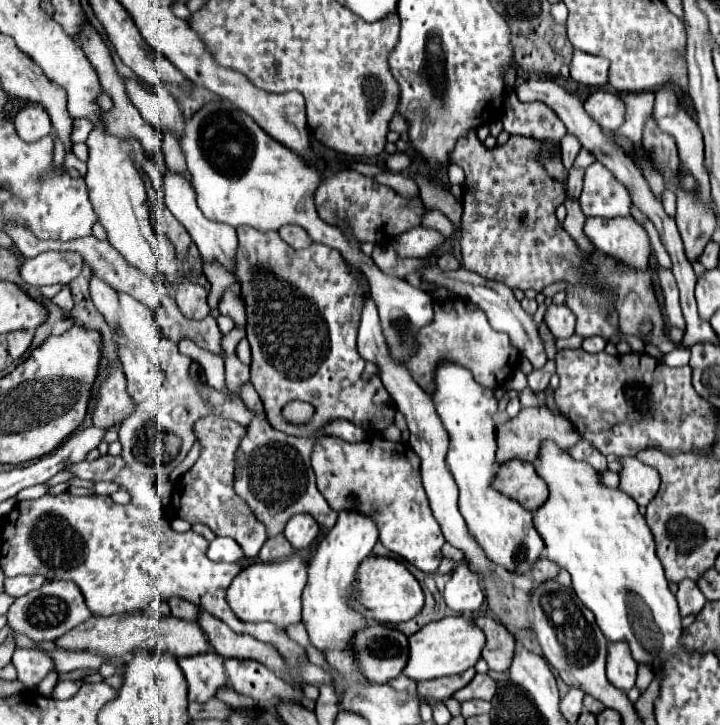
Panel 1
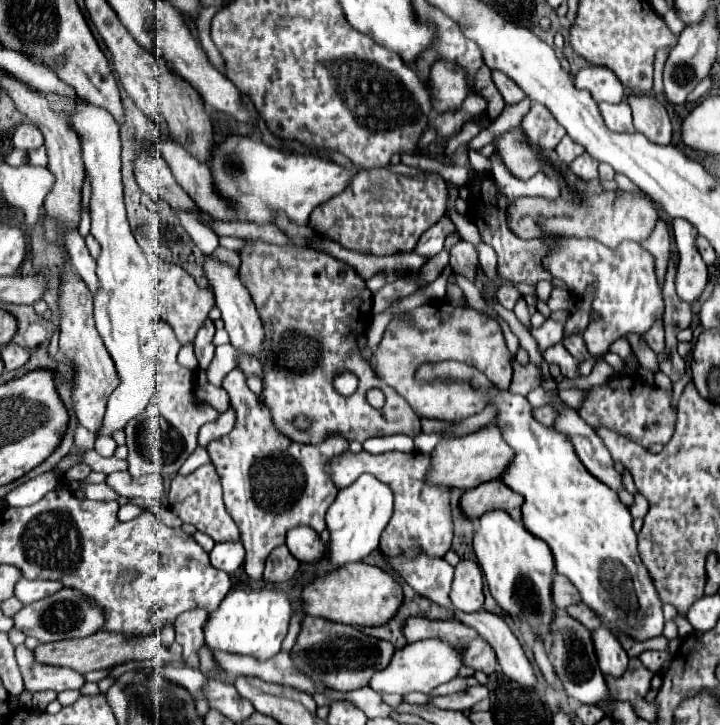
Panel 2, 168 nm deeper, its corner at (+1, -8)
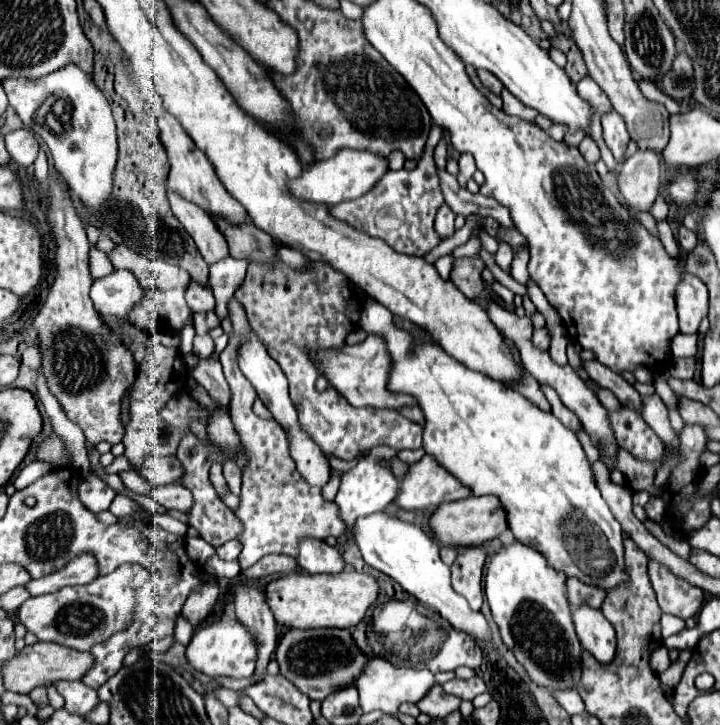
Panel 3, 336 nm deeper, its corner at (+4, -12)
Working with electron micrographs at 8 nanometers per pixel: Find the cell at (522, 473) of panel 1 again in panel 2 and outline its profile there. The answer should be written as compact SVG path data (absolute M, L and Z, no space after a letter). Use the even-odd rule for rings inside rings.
M500 478L484 482L474 490L466 490L460 498L460 506L468 518L482 516L482 512L488 510L506 510L514 520L522 520L522 504L524 498L514 490L506 488Z

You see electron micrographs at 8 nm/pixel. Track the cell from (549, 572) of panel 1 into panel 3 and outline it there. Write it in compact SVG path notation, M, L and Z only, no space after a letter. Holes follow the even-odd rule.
M575 578L567 580L567 598L569 598L569 604L573 608L577 608L581 604L591 604L593 608L601 608L605 596L607 596L607 592L603 592L603 588L583 584Z

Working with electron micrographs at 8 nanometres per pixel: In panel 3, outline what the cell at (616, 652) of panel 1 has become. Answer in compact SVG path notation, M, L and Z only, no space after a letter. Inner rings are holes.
M583 604L573 610L573 624L581 646L599 662L607 664L615 658L615 630L601 610Z

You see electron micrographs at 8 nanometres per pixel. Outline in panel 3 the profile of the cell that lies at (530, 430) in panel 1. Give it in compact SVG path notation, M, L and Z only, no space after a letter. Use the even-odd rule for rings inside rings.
M423 456L411 464L401 480L401 490L393 500L397 510L433 510L443 502L455 502L471 496L465 484L459 484L455 476L443 470L433 456Z

